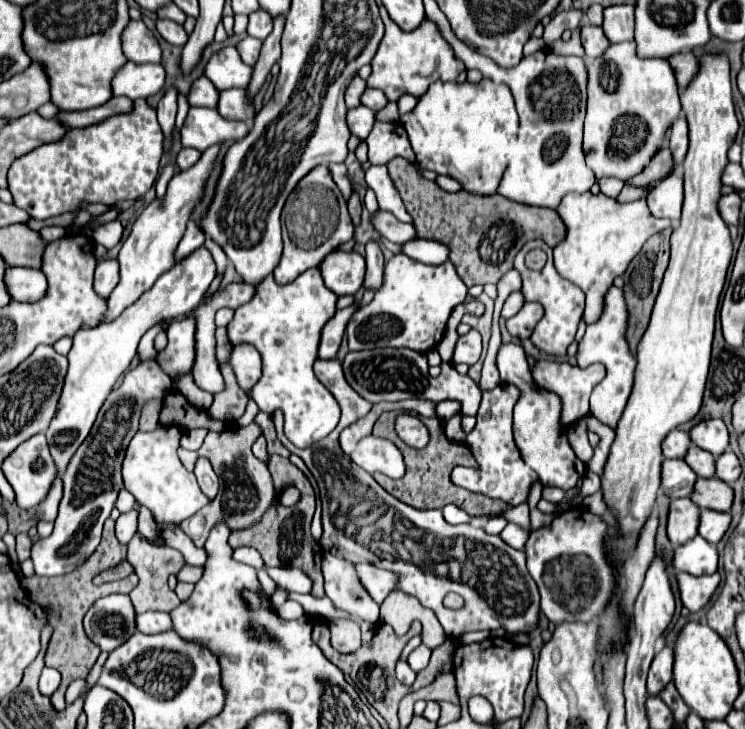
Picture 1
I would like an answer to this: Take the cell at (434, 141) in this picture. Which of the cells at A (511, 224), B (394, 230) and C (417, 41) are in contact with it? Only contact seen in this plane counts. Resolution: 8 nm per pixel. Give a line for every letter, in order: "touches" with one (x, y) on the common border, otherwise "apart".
A: touches (477, 194)
B: apart
C: touches (433, 83)

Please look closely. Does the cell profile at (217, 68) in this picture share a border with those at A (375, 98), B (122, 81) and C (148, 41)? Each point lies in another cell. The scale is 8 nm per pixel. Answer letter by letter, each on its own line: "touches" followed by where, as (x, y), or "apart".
A: apart
B: apart
C: apart

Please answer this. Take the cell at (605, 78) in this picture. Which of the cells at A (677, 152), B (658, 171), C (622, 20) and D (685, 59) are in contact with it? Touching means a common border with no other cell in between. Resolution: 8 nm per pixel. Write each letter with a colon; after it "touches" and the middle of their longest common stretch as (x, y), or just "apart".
A: touches (674, 120)
B: touches (633, 175)
C: touches (621, 41)
D: touches (673, 74)

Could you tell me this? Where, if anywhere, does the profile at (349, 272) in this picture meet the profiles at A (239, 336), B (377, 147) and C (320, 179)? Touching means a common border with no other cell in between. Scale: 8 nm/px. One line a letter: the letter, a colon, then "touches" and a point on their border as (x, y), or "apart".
A: touches (324, 283)
B: apart
C: touches (326, 256)

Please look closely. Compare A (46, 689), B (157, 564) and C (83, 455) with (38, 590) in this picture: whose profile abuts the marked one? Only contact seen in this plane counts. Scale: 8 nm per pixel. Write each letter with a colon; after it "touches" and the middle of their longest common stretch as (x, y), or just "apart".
A: touches (60, 677)
B: touches (136, 584)
C: touches (82, 562)

